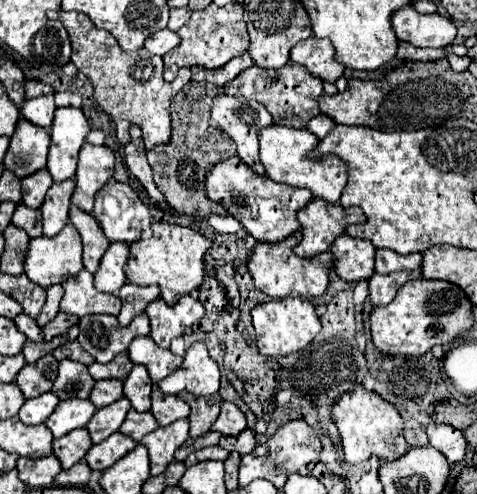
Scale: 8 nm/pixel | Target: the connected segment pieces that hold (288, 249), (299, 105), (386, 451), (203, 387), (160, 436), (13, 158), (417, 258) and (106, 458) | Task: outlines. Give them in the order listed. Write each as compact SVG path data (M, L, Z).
M296 232L288 240L282 240L280 244L256 246L252 256L248 258L248 270L258 290L262 290L270 298L288 298L288 296L320 298L326 294L328 284L330 284L330 270L334 268L334 256L332 252L324 252L314 258L300 258L294 254L294 246L300 242L302 242L302 234Z
M292 62L276 72L264 70L260 66L252 66L252 68L244 70L242 74L238 74L234 80L230 80L224 86L224 92L228 96L242 96L242 98L264 104L266 110L274 116L276 124L284 124L284 126L292 126L292 128L306 128L310 118L320 114L318 100L324 94L322 80L316 80L316 76L308 76L308 72L304 72L304 68L300 68L298 64L292 64Z
M356 386L354 392L346 392L336 402L336 406L332 408L332 420L340 430L348 464L360 464L372 456L384 462L392 462L404 456L410 448L404 440L404 422L398 410L390 402L382 400L376 392L368 392L364 386Z
M194 342L188 348L182 366L160 380L158 388L164 394L178 394L182 390L188 390L196 396L212 396L220 388L220 368L208 356L206 344Z
M176 420L170 426L156 428L148 436L144 436L142 444L150 452L150 472L152 476L162 474L168 464L174 460L174 452L188 440L188 420Z
M20 118L16 132L10 138L10 148L4 158L4 166L12 170L18 178L26 178L42 168L46 168L46 156L50 150L50 134Z
M378 250L376 252L376 272L390 274L390 272L414 272L422 268L422 254L408 254L402 256L392 250Z
M116 432L110 438L106 438L104 442L94 444L86 454L86 462L92 470L106 470L112 464L116 464L122 456L126 456L134 446L136 446L136 442L130 436Z

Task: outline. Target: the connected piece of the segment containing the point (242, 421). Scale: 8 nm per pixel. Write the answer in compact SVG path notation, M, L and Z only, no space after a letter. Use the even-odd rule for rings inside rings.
M224 402L218 420L212 424L212 430L222 432L224 436L238 436L242 430L246 430L246 416L244 412L232 404L232 402Z

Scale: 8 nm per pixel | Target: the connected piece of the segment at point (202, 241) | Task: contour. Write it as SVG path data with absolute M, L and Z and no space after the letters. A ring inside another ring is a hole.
M154 222L152 236L130 244L130 260L126 264L126 278L138 286L158 284L162 298L168 306L174 306L182 296L200 288L204 280L204 254L212 248L212 240L194 232L192 228Z

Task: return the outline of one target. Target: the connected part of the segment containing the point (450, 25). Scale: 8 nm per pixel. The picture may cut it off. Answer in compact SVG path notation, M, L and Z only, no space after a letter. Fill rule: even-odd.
M412 6L392 14L392 28L402 42L418 48L446 48L456 38L456 24L442 14L420 14Z

